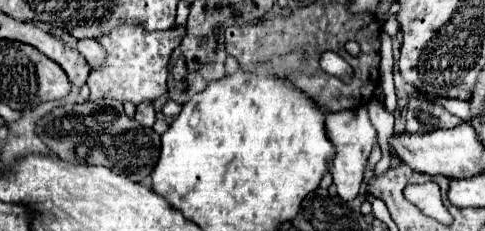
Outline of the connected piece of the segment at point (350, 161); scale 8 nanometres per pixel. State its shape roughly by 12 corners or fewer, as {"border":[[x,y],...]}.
{"border":[[366,106],[322,108],[336,150],[328,170],[354,200],[376,140]]}

